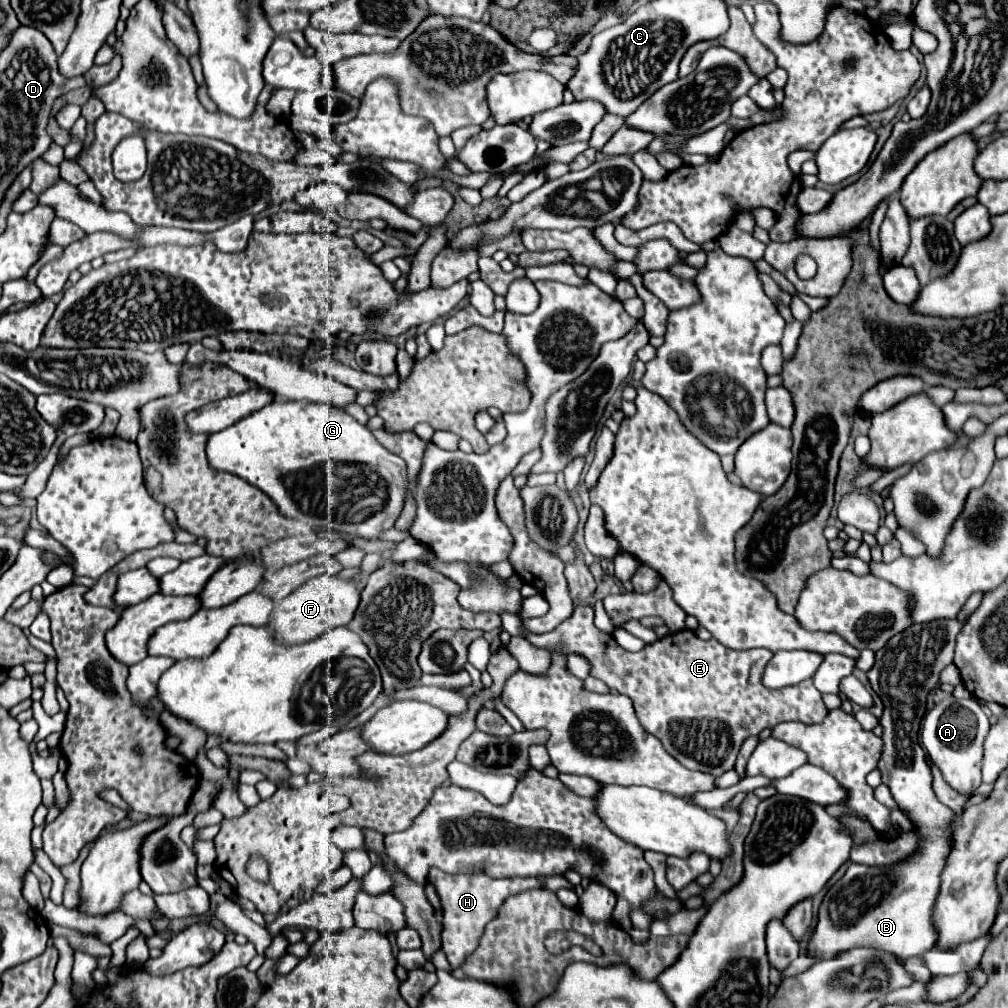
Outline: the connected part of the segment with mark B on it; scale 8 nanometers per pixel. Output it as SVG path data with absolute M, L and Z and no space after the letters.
M937 619L929 623L915 623L907 631L895 635L883 649L875 653L875 665L867 671L869 683L873 691L881 697L885 711L881 717L883 725L883 755L879 761L879 771L883 775L883 783L891 789L895 801L899 807L909 813L911 821L915 823L917 831L923 837L919 853L915 853L911 859L905 859L903 863L895 867L867 867L867 865L855 865L851 863L847 873L833 885L823 897L823 903L819 907L817 915L817 925L811 933L809 945L807 945L807 955L817 961L833 959L843 951L855 949L855 947L867 947L867 949L879 949L879 951L889 951L899 959L899 963L905 963L905 959L915 957L923 951L929 951L935 945L935 927L931 923L931 909L933 901L939 889L939 875L947 857L947 851L951 849L951 843L947 841L949 837L949 821L955 817L955 813L939 803L931 789L931 769L925 763L925 751L919 745L919 725L925 715L925 703L929 691L939 685L939 673L953 663L953 649L955 649L955 637L961 631L961 623L957 619Z

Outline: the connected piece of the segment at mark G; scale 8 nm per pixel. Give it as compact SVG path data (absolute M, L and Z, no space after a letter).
M277 399L249 417L243 417L239 423L209 435L207 461L215 471L233 473L259 487L275 501L283 515L299 521L309 519L317 527L327 527L351 537L381 537L395 525L407 495L407 471L403 459L379 445L365 425L355 421L343 409L327 403Z

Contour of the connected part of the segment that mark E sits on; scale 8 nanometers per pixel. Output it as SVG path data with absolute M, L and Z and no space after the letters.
M577 605L573 615L569 619L565 619L559 627L555 627L549 633L537 635L531 631L525 631L521 625L521 619L517 615L513 615L509 611L501 613L503 629L507 629L509 635L525 635L525 639L539 649L557 649L559 647L559 651L565 655L577 653L577 655L585 657L591 663L589 675L605 681L605 685L609 689L617 689L621 695L627 695L633 701L637 719L641 721L643 729L647 733L659 737L663 747L687 769L703 771L703 773L711 773L711 775L719 777L721 773L725 773L727 769L733 767L737 751L747 737L759 735L763 729L771 729L783 721L801 721L807 725L821 723L829 713L823 703L823 695L815 689L811 679L797 683L797 685L791 685L787 689L779 689L779 691L771 691L761 685L763 667L767 665L767 661L773 655L767 649L735 651L735 649L721 645L717 639L701 641L693 631L683 629L683 631L665 635L663 639L647 645L639 653L631 653L631 651L623 649L609 633L597 629L593 617L595 617L593 607Z

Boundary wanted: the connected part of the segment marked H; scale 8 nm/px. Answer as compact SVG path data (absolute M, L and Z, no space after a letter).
M437 867L429 869L427 875L429 883L435 885L441 905L443 905L443 951L447 955L447 961L451 969L461 967L467 957L479 947L479 937L485 931L485 925L497 915L499 907L507 899L507 895L515 895L525 889L535 887L549 887L551 891L557 891L561 887L569 887L567 879L563 875L549 875L549 877L507 877L507 879L493 879L481 873L473 875L449 875Z

